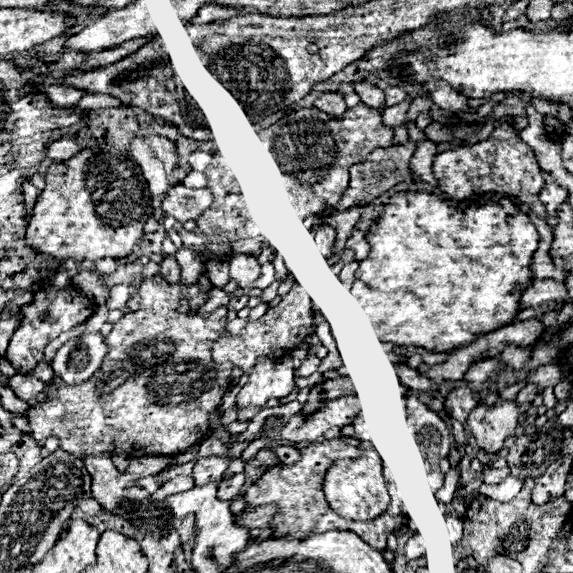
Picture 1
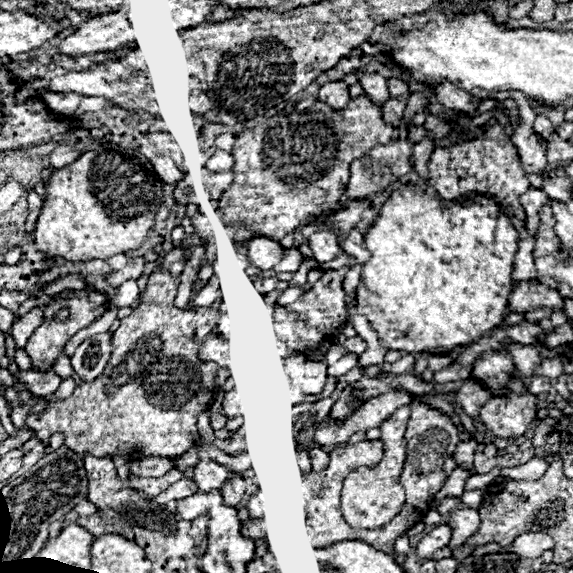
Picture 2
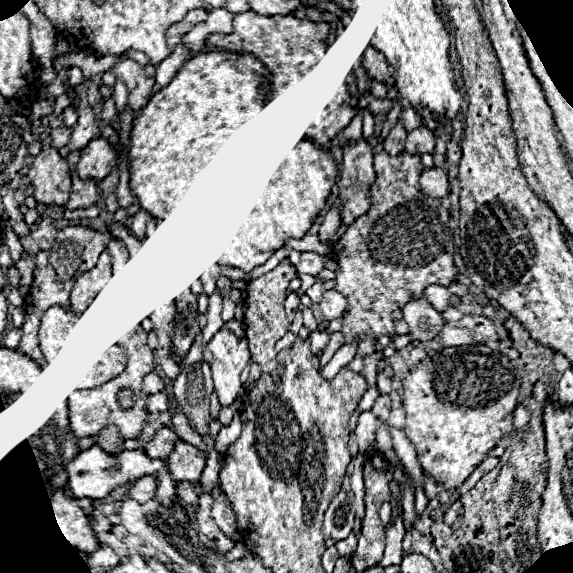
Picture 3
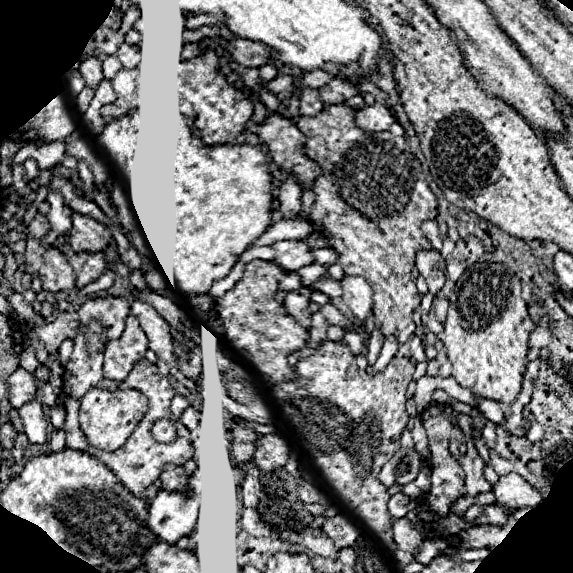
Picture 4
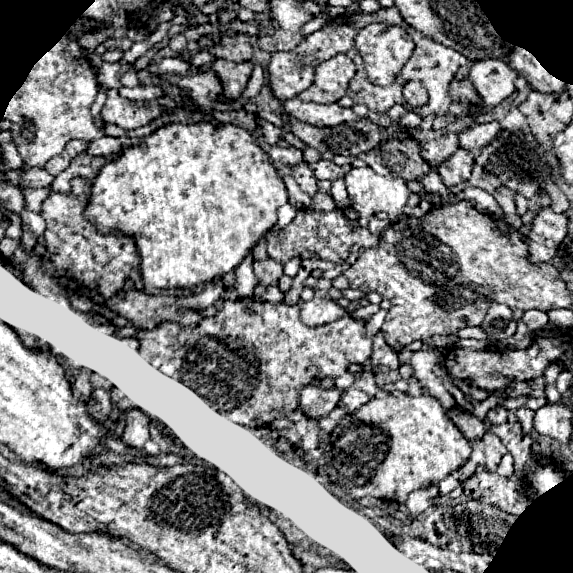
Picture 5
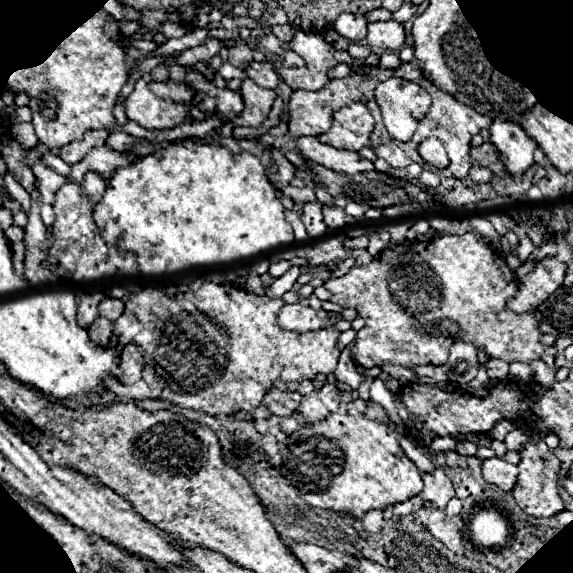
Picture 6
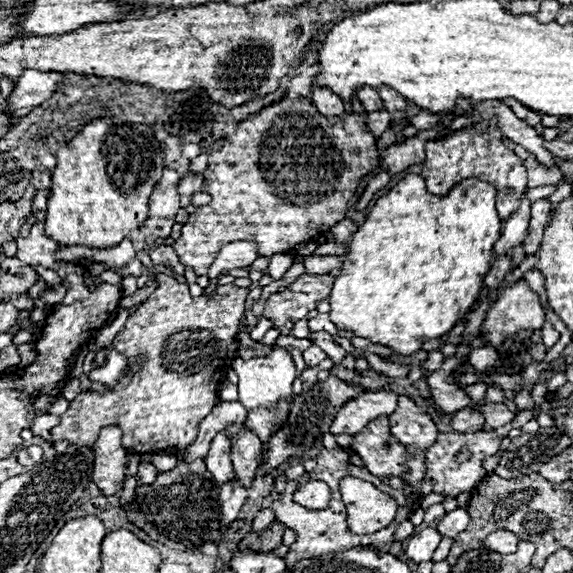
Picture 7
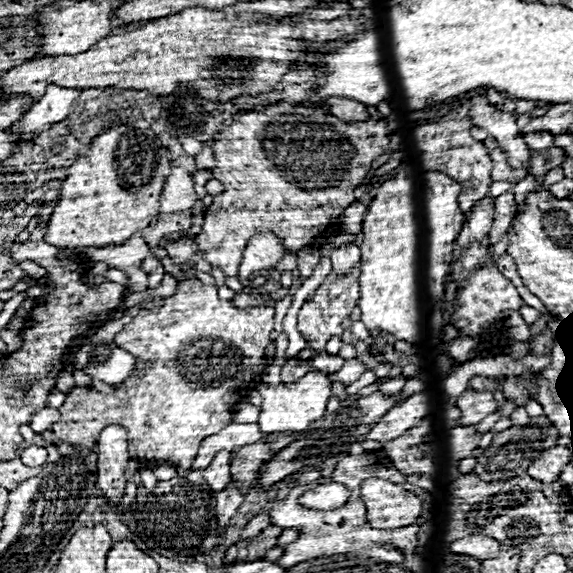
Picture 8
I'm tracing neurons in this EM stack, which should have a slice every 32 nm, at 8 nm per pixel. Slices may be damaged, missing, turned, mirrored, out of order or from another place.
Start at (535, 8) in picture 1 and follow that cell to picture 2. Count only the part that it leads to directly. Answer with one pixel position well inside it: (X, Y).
(544, 11)

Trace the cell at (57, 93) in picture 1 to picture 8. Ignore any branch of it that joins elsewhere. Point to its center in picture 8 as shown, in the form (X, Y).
(56, 105)

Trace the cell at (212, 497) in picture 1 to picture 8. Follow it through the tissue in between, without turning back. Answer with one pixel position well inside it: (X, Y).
(259, 572)

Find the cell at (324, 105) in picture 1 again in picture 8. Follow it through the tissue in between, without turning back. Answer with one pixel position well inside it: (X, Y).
(349, 112)

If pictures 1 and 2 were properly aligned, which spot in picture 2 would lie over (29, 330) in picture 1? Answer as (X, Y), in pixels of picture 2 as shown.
(48, 328)

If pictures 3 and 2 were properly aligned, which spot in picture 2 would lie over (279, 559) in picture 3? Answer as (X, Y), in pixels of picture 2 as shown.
(95, 438)

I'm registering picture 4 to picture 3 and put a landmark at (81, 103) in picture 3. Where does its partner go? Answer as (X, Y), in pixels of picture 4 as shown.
(48, 190)

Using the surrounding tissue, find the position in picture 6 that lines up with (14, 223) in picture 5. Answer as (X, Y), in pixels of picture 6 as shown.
(23, 209)

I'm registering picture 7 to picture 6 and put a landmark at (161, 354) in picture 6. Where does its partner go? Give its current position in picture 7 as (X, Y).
(317, 130)

